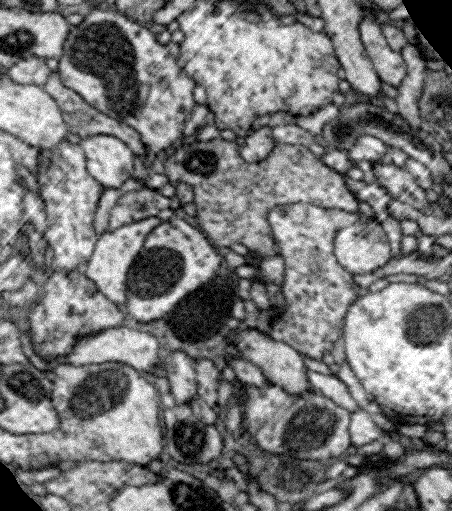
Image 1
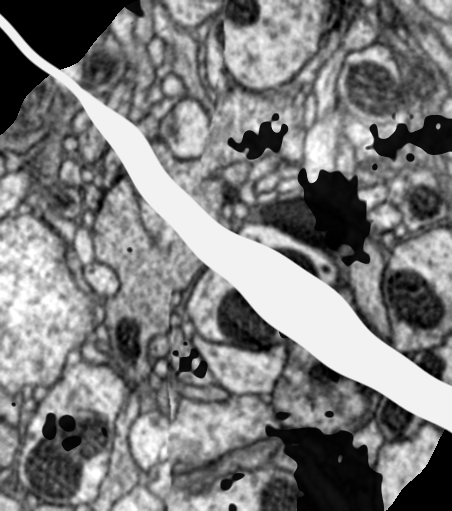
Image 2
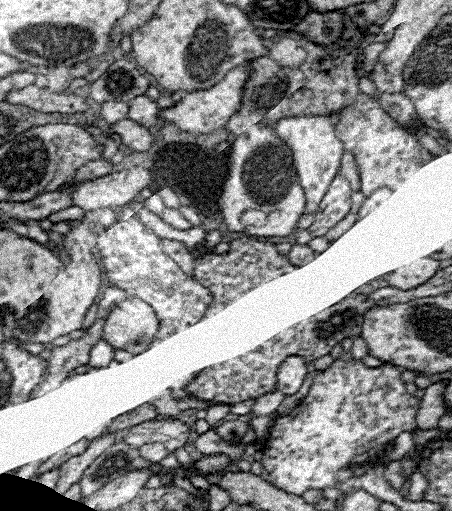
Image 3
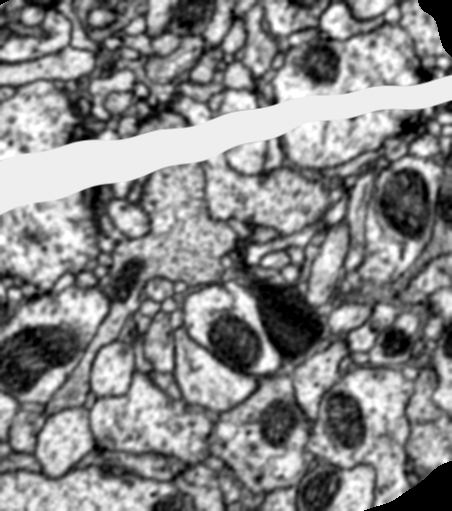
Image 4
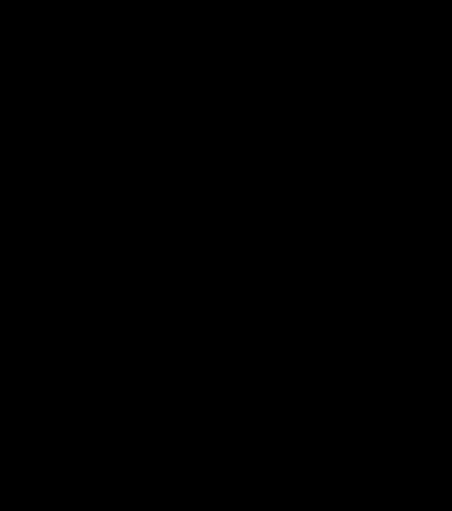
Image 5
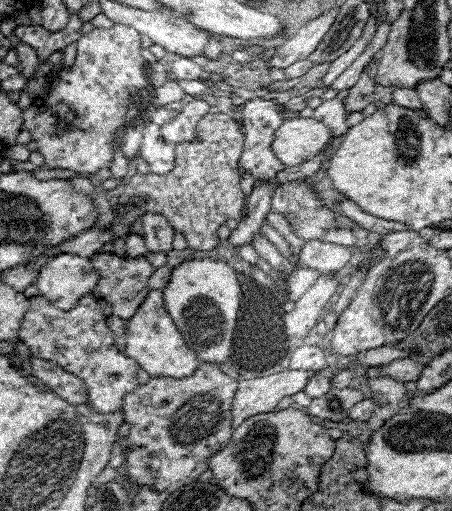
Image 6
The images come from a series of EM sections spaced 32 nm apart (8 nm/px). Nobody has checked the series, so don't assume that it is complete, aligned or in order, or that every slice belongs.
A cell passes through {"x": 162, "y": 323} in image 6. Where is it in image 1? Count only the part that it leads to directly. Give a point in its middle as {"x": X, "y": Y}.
{"x": 114, "y": 254}

